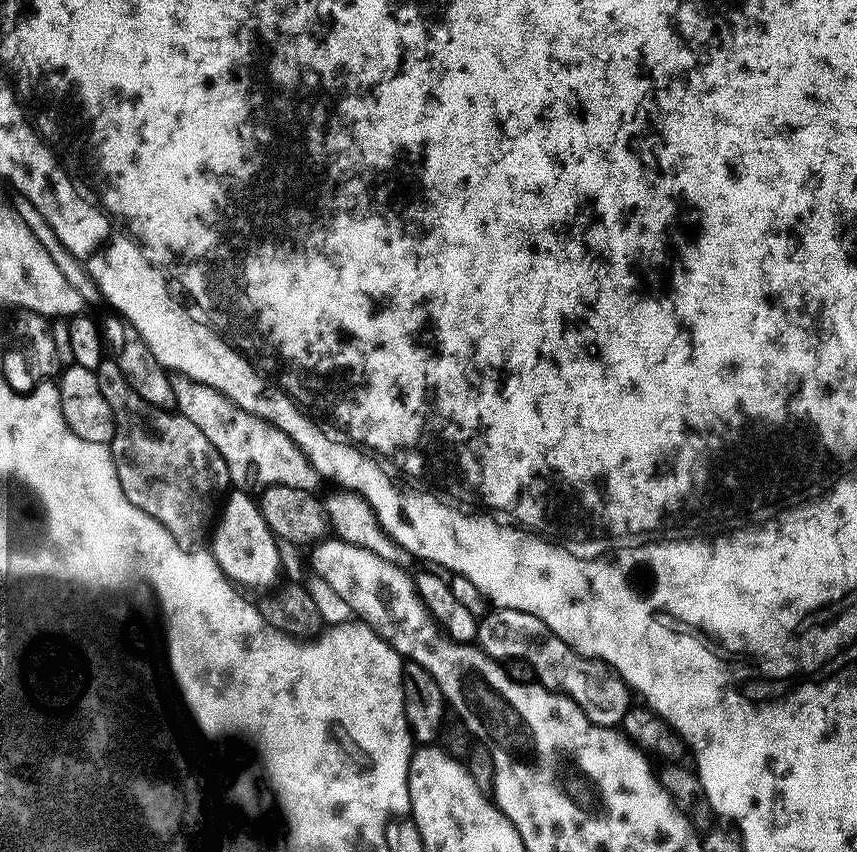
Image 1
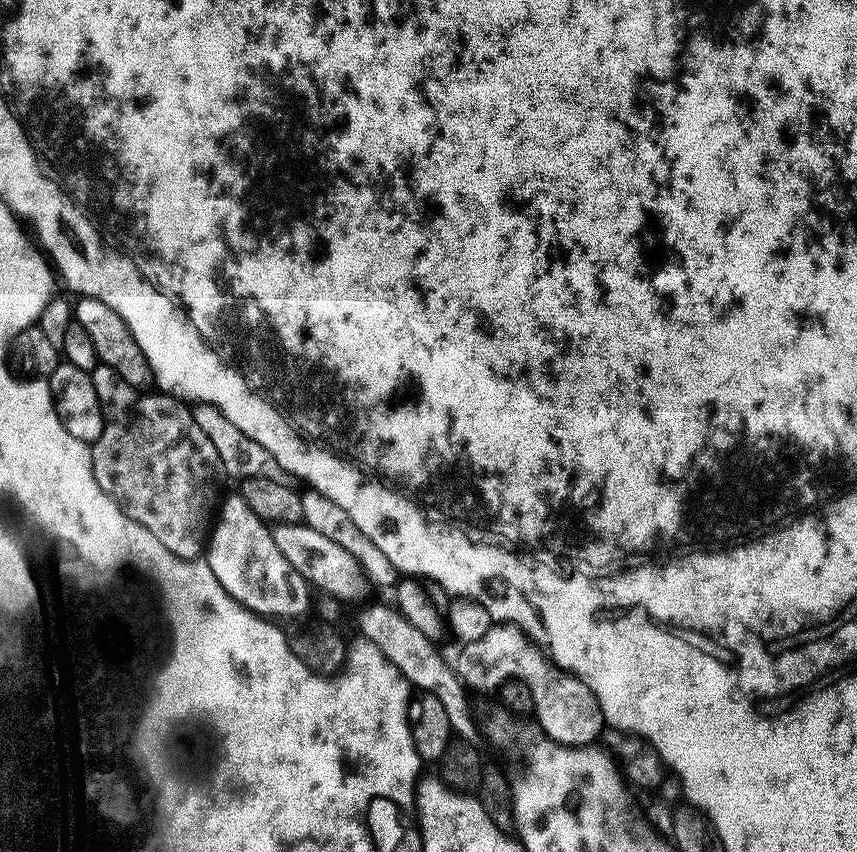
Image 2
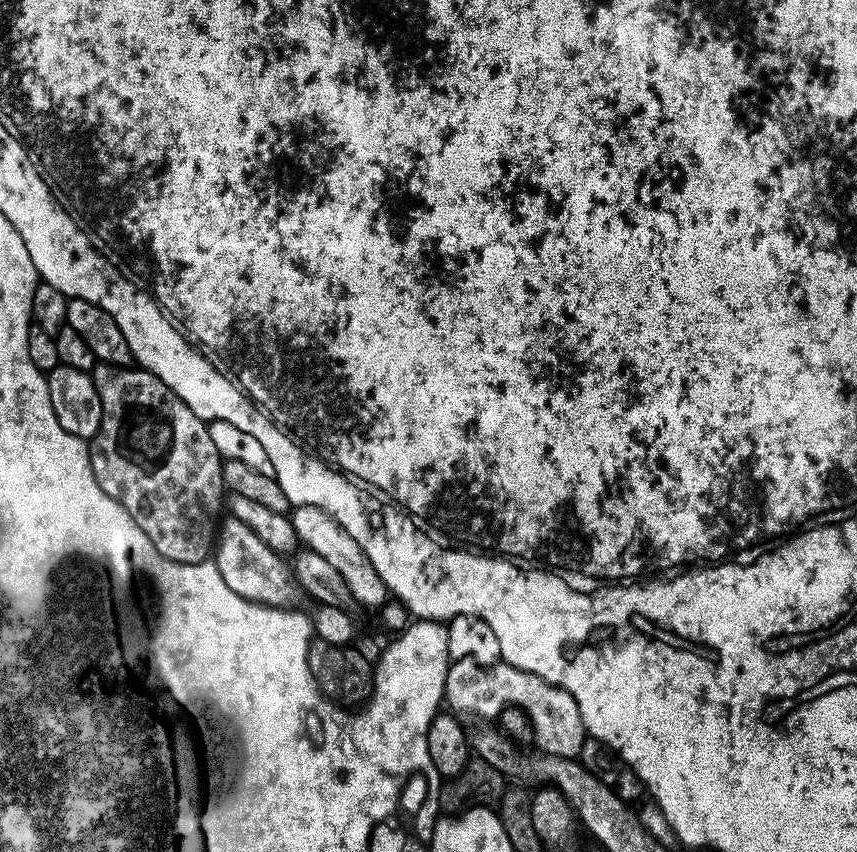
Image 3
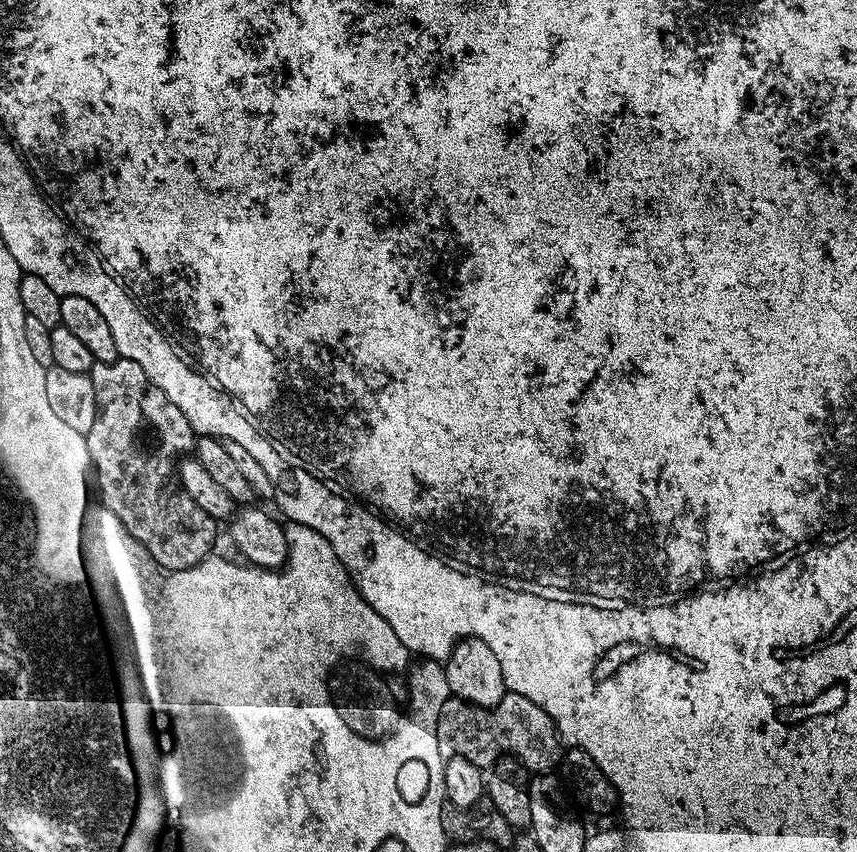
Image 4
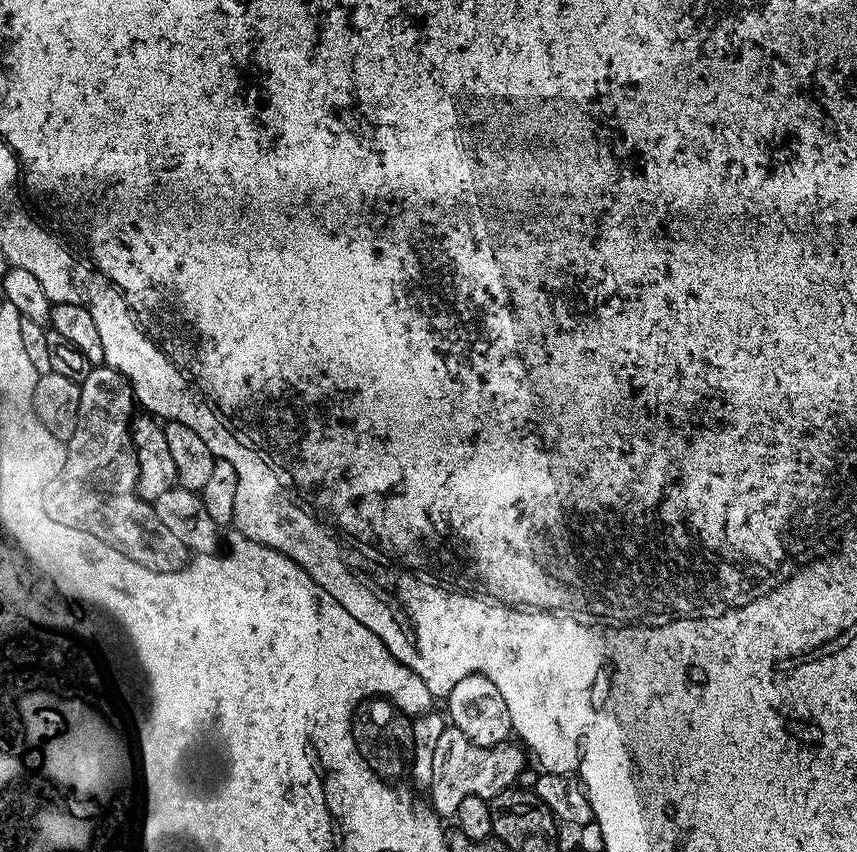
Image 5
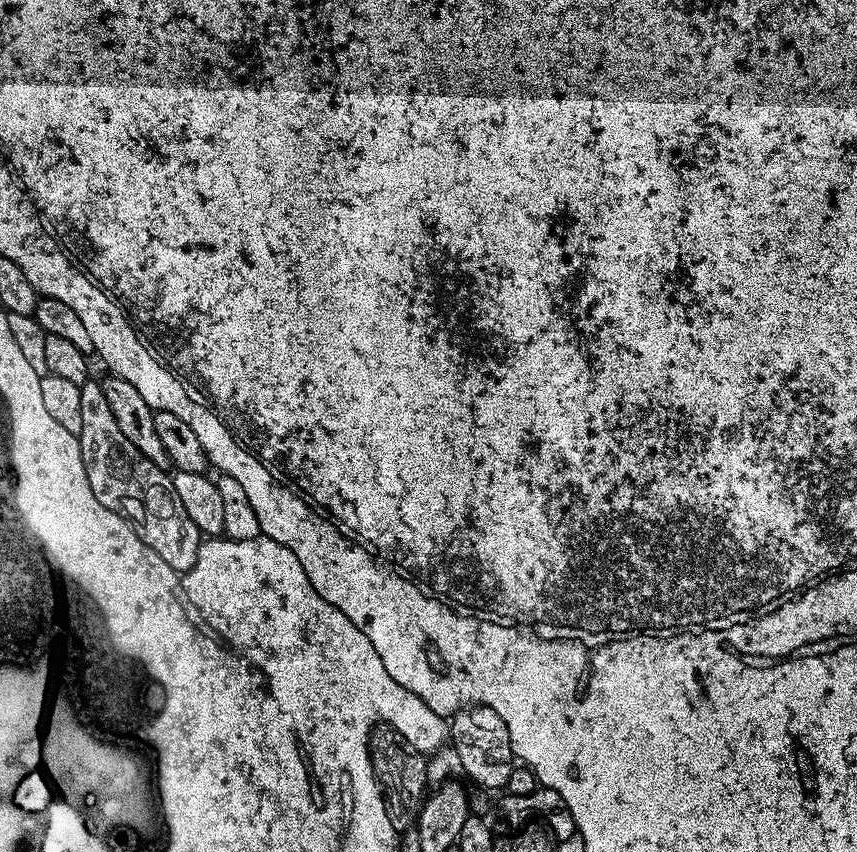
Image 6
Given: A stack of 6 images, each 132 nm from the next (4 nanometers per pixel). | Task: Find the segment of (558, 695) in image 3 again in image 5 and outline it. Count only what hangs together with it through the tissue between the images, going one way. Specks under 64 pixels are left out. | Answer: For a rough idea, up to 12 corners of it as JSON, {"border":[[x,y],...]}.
{"border":[[445,726],[434,749],[431,811],[455,817],[517,783],[519,743],[471,744]]}

